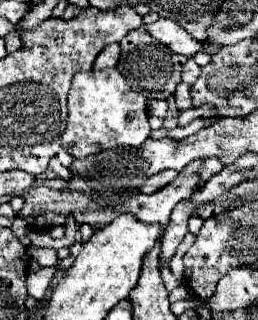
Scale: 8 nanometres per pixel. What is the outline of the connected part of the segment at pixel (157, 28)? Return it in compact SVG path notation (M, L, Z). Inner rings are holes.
M159 18L157 22L153 24L147 24L145 30L155 38L159 40L161 44L169 46L173 52L177 54L183 54L183 56L193 56L195 52L201 50L201 42L197 42L195 38L191 38L187 34L185 28L181 28L177 22L173 20L167 20L167 18Z

